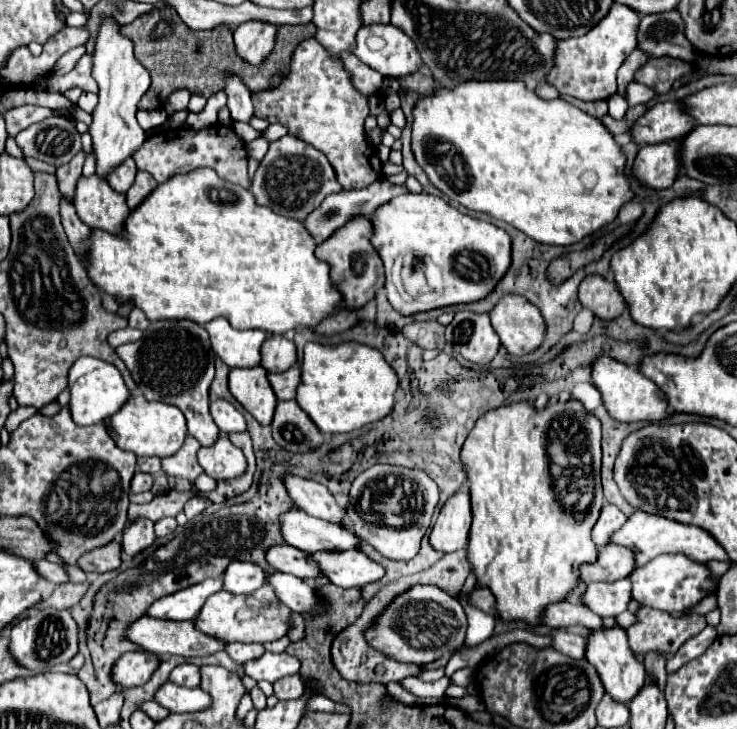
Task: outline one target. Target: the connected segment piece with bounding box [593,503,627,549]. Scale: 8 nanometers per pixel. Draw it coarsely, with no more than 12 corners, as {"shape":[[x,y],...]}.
{"shape":[[605,503],[593,527],[599,549],[611,543],[611,535],[627,517],[615,505]]}

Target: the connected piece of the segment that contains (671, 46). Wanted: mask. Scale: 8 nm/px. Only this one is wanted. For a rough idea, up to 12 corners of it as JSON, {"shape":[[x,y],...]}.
{"shape":[[675,9],[643,15],[637,47],[651,59],[693,61]]}

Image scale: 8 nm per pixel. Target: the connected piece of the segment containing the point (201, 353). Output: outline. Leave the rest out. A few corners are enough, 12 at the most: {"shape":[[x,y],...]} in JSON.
{"shape":[[157,321],[119,345],[147,401],[179,407],[217,441],[215,353],[205,327]]}

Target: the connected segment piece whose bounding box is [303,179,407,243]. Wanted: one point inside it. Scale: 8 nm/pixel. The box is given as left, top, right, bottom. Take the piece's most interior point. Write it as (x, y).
(337, 209)

